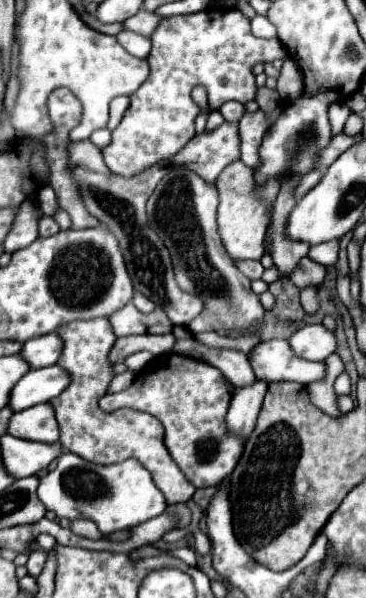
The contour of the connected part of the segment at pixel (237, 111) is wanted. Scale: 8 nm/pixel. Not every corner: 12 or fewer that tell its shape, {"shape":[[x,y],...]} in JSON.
{"shape":[[238,101],[224,103],[218,111],[226,121],[238,123],[244,105]]}

